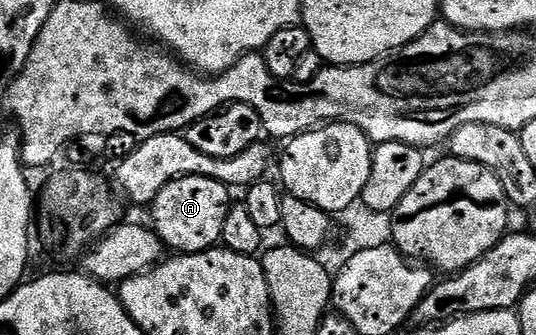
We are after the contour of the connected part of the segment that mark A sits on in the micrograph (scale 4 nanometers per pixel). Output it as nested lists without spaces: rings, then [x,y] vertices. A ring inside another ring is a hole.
[[[183,177],[171,181],[153,198],[152,230],[166,248],[174,247],[177,253],[194,255],[200,251],[210,251],[221,243],[223,221],[231,206],[230,188],[211,177]]]

